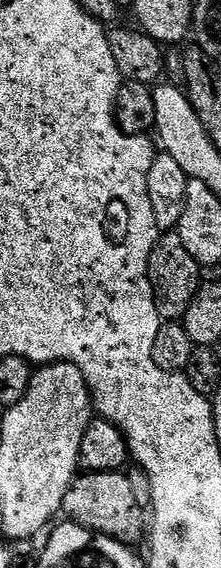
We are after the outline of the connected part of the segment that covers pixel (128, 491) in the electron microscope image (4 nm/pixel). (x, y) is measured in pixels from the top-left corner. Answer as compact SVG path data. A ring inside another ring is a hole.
M126 472L79 473L64 496L61 513L77 526L127 544L138 544L141 538L143 541L148 530L147 515L136 504L135 490Z

